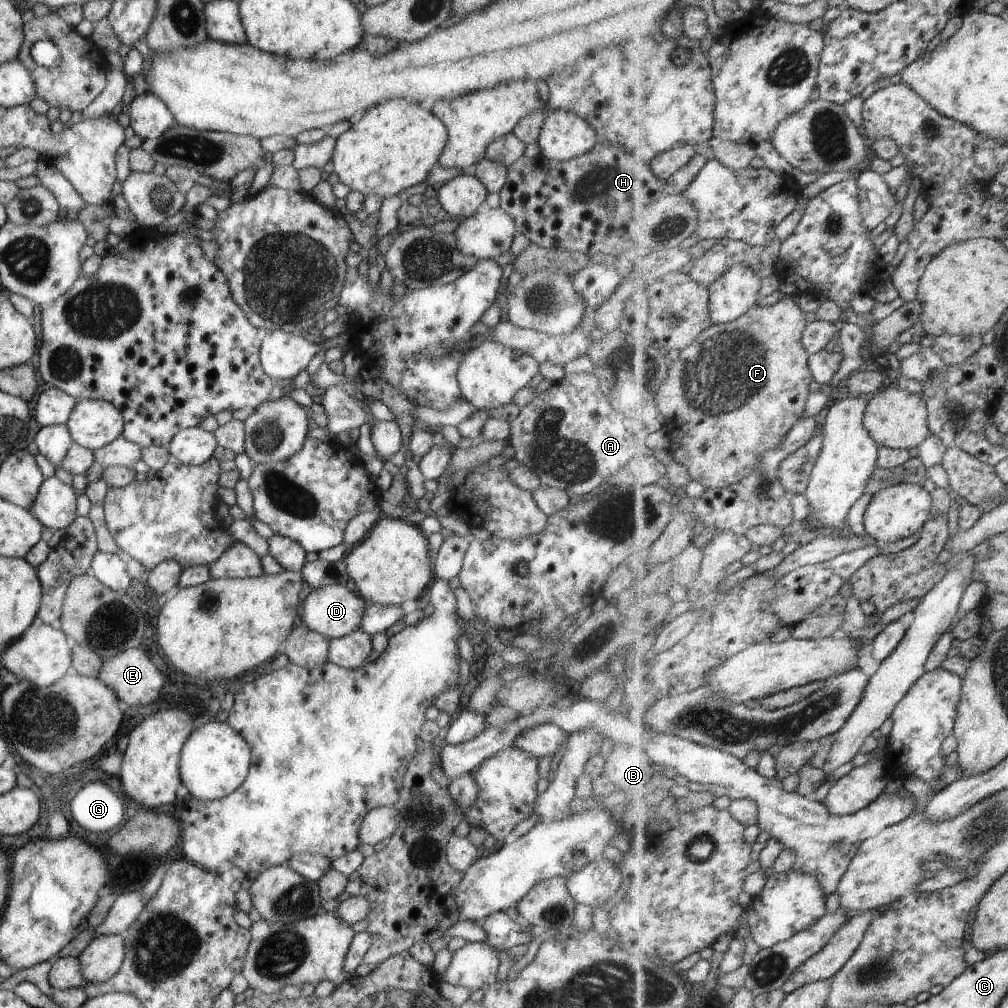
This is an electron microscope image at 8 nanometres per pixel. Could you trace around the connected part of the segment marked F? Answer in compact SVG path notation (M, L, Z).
M796 300L794 302L777 302L773 306L763 308L756 306L749 313L743 314L741 318L735 320L735 322L711 326L701 334L695 344L673 355L670 362L671 368L667 368L667 380L664 380L661 388L657 390L655 400L659 412L667 419L665 432L660 437L660 444L667 458L685 465L691 479L697 481L706 489L732 486L752 474L753 470L760 466L759 458L761 458L761 454L781 446L784 437L787 436L797 422L803 419L803 414L805 414L805 404L807 404L807 398L809 398L809 384L814 381L808 362L810 356L808 351L805 350L803 342L805 328L808 325L807 314L801 310L801 306Z

